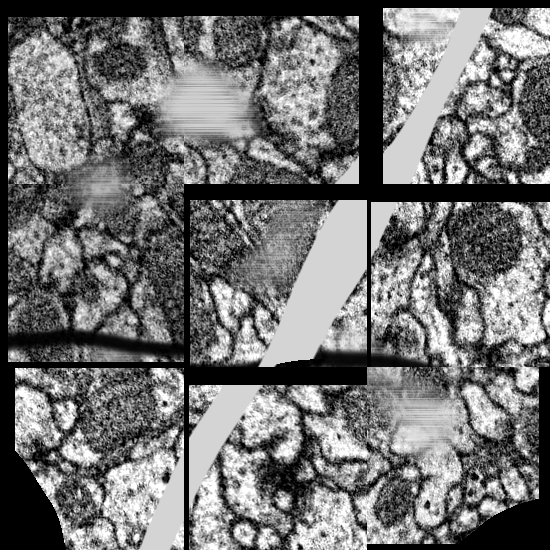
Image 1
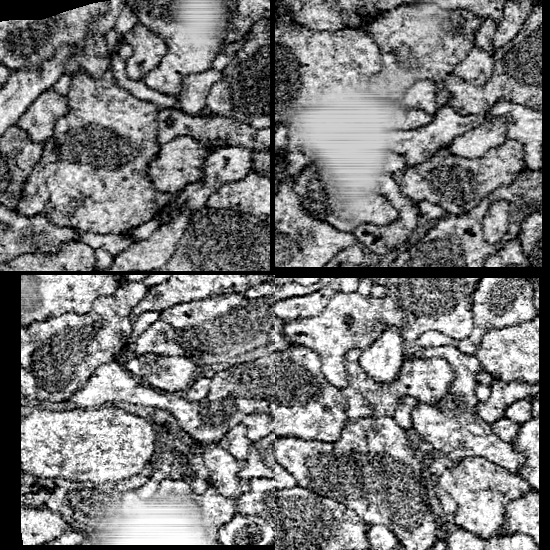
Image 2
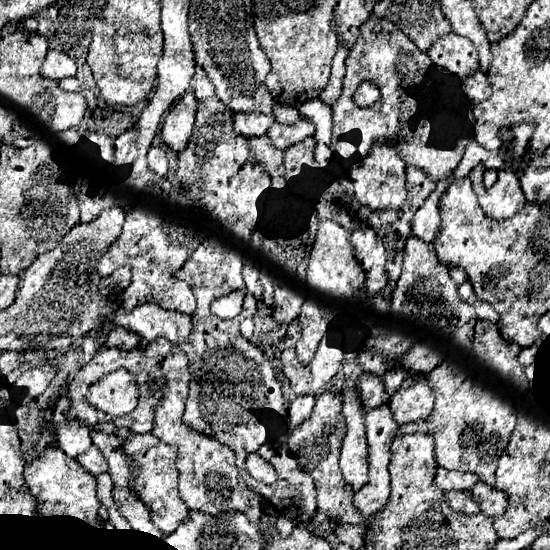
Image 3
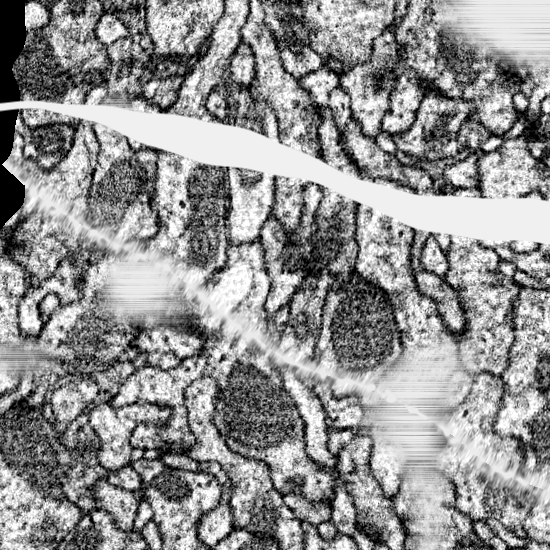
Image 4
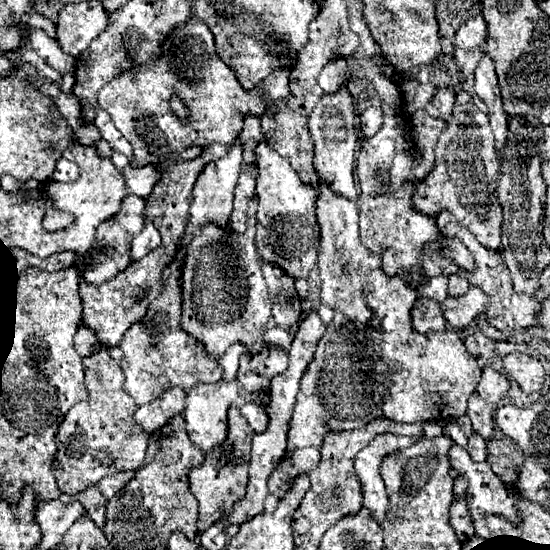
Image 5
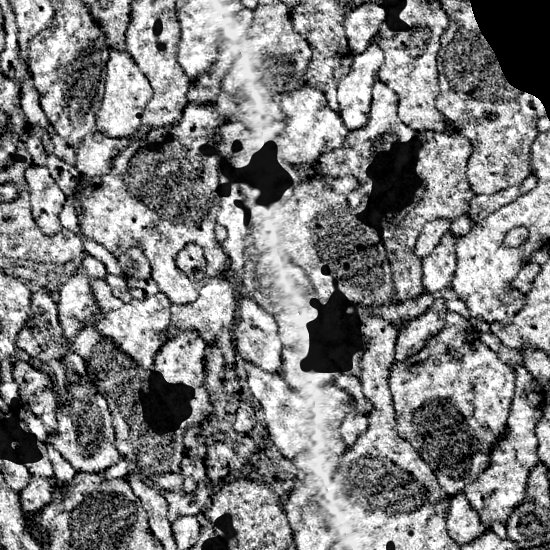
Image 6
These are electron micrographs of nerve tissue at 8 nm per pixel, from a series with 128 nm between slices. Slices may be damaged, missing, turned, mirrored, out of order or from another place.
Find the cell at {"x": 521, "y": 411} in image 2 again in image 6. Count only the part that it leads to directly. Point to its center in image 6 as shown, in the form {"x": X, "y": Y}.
{"x": 39, "y": 154}

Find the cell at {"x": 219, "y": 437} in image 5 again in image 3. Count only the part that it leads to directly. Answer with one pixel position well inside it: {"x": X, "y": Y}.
{"x": 354, "y": 461}

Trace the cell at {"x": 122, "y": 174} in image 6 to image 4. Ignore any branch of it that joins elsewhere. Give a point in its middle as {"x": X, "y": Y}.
{"x": 256, "y": 416}

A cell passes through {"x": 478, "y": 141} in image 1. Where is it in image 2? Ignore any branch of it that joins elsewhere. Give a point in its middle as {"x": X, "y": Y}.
{"x": 192, "y": 95}

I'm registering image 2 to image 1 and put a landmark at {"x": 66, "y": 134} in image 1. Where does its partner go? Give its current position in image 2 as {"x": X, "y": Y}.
{"x": 113, "y": 437}

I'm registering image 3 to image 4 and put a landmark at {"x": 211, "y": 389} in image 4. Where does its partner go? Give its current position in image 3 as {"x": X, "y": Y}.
{"x": 175, "y": 358}

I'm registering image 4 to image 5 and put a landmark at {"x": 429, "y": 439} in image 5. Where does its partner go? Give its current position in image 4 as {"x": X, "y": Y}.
{"x": 169, "y": 465}

